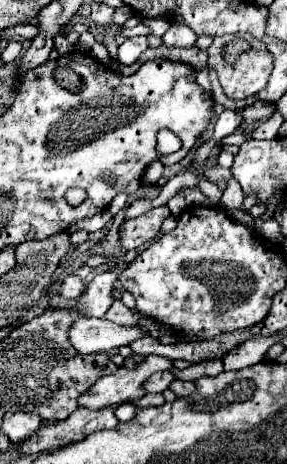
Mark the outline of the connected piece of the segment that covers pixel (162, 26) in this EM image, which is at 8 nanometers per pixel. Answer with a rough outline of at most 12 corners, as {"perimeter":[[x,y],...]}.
{"perimeter":[[143,20],[151,28],[151,36],[163,36],[169,20]]}

